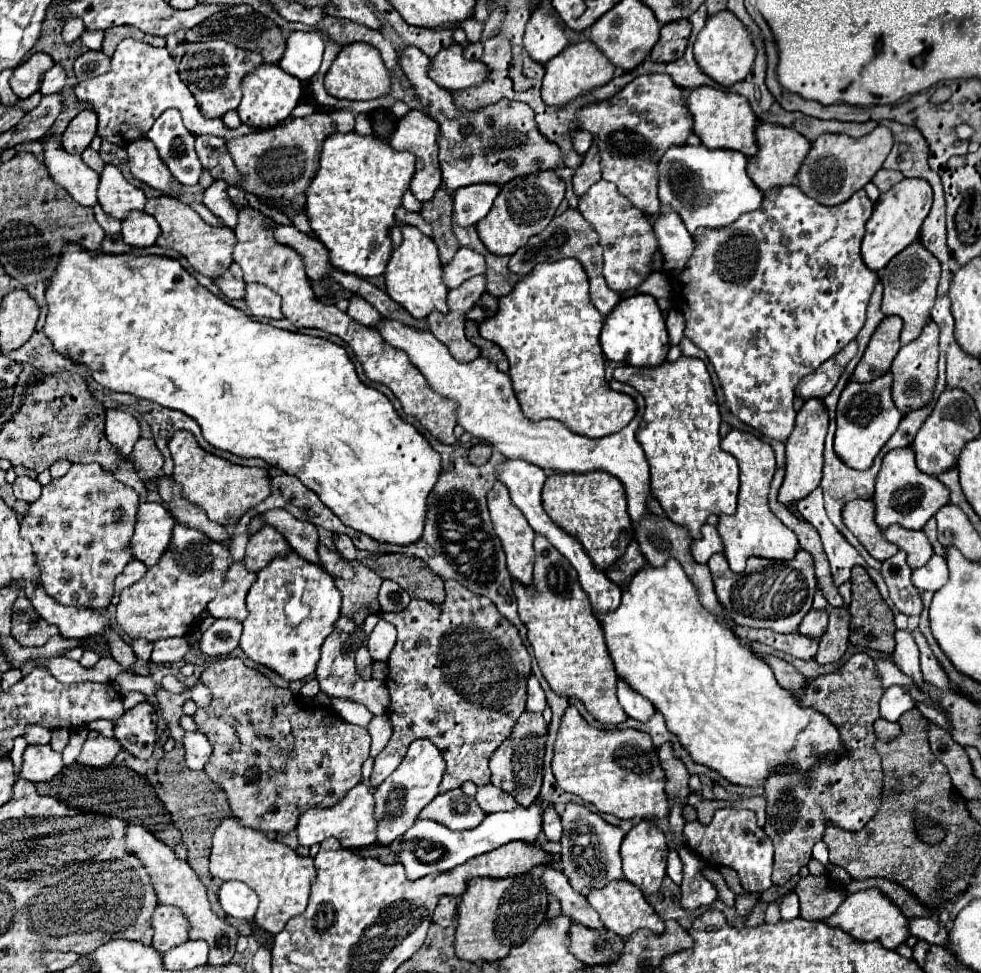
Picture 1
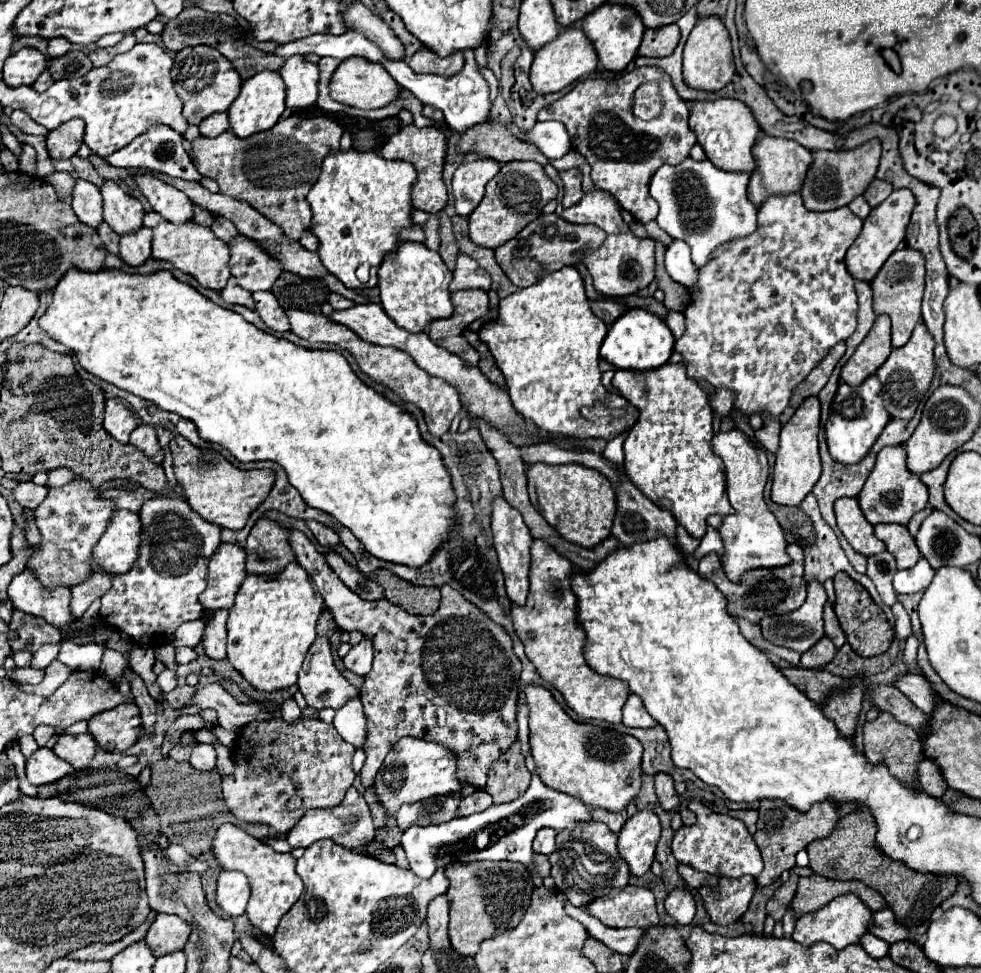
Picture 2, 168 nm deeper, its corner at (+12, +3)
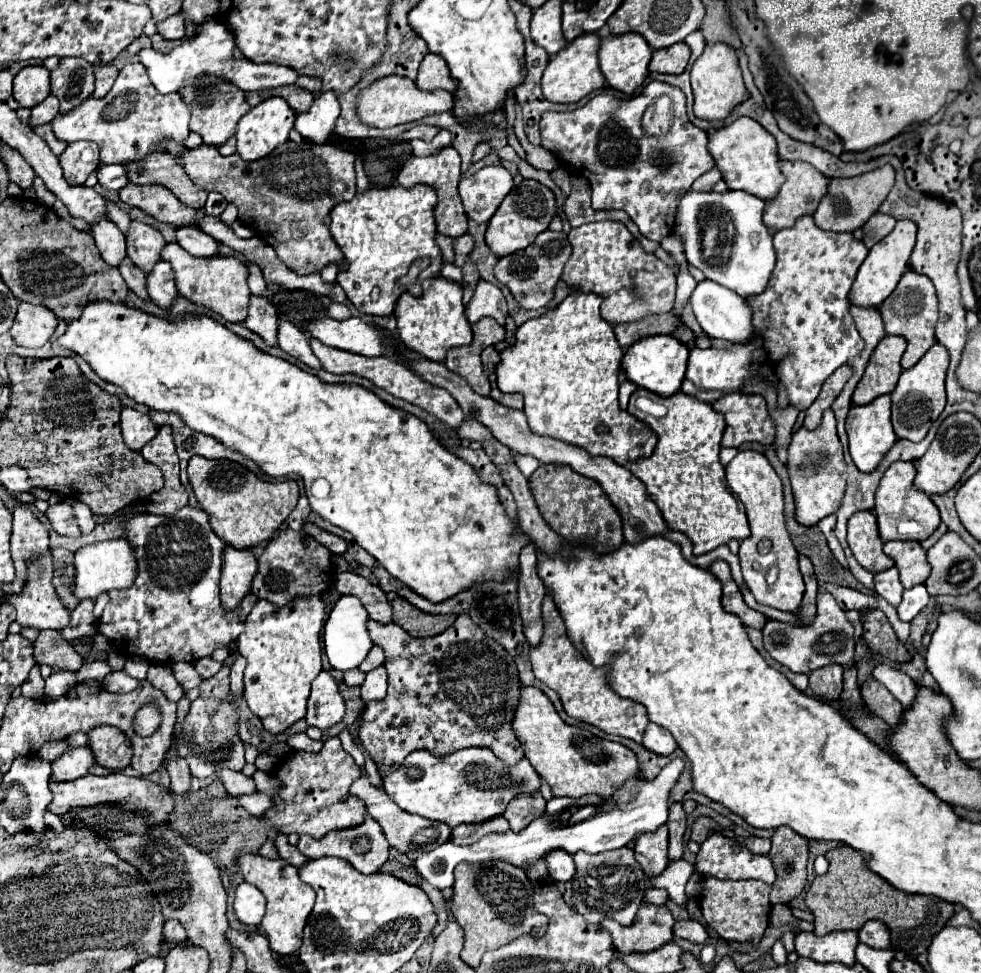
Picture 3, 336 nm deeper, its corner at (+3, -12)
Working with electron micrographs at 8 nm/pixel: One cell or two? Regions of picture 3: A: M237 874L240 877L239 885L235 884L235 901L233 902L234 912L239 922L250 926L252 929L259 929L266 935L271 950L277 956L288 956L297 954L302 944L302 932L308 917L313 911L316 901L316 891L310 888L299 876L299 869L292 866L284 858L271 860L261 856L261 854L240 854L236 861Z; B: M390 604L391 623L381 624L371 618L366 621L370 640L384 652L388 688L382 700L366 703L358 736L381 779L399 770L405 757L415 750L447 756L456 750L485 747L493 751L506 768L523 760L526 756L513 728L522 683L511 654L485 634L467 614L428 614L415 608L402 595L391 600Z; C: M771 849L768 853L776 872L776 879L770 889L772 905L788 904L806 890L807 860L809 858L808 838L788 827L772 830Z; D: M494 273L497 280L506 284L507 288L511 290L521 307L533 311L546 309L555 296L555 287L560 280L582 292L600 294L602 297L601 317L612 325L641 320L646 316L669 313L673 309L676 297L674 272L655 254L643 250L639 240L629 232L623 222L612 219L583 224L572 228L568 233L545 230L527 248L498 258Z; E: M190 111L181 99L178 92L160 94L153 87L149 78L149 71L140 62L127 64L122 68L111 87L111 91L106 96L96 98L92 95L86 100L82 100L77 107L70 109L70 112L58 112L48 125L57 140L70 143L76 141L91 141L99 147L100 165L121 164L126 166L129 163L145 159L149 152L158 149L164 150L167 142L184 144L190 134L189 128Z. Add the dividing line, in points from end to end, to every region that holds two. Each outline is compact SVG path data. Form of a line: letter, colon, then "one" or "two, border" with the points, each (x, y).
A: two, border (240, 880), (252, 883), (265, 898), (265, 910), (260, 920), (259, 928)
B: two, border (457, 615), (451, 625), (435, 635), (425, 637), (411, 635), (400, 625), (392, 621)
C: one
D: two, border (568, 233), (567, 238), (571, 246), (571, 253), (563, 266), (561, 272), (562, 279)
E: one

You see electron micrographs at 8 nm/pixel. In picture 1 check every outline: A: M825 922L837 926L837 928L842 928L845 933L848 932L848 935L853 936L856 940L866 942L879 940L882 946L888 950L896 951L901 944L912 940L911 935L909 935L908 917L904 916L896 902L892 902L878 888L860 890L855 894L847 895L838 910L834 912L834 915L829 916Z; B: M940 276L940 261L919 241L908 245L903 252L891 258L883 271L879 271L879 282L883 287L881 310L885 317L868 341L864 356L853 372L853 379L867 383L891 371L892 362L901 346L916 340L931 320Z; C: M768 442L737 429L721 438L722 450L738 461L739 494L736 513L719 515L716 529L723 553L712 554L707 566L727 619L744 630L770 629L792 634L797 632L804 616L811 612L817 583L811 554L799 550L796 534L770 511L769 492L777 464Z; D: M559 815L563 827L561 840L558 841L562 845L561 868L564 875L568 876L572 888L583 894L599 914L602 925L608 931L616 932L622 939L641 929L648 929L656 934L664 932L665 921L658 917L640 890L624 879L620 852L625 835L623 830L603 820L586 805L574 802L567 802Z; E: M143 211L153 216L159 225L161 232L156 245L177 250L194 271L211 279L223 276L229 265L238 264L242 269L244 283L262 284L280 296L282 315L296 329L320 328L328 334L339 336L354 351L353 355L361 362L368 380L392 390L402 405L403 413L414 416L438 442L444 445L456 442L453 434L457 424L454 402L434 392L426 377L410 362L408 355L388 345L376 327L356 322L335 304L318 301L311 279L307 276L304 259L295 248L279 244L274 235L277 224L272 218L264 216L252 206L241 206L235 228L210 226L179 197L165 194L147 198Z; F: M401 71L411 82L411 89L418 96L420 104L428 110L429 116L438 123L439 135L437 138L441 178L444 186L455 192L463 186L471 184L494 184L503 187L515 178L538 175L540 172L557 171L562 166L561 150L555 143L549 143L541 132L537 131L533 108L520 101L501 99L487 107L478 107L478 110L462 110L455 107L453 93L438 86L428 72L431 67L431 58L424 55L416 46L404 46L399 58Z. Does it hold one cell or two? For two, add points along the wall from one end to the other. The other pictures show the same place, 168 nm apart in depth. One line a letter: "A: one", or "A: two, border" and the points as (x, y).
A: one
B: two, border (885, 316), (894, 314), (902, 320), (900, 341), (903, 344)
C: two, border (798, 549), (790, 559), (751, 555), (745, 567), (738, 572), (728, 565), (723, 553)
D: two, border (623, 879), (612, 879), (602, 887), (592, 888), (585, 896)
E: two, border (233, 229), (236, 235), (232, 248), (233, 262)
F: one

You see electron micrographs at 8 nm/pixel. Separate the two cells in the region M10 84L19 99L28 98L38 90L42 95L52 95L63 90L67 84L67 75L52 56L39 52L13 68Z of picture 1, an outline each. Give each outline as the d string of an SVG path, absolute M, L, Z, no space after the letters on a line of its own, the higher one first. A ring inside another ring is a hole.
M42 52L32 54L28 60L18 64L13 68L13 76L10 79L14 94L22 99L38 92L44 73L49 72L54 64L52 56Z
M55 63L49 72L44 73L40 92L42 95L52 95L52 93L61 92L66 84L66 71L60 64Z

